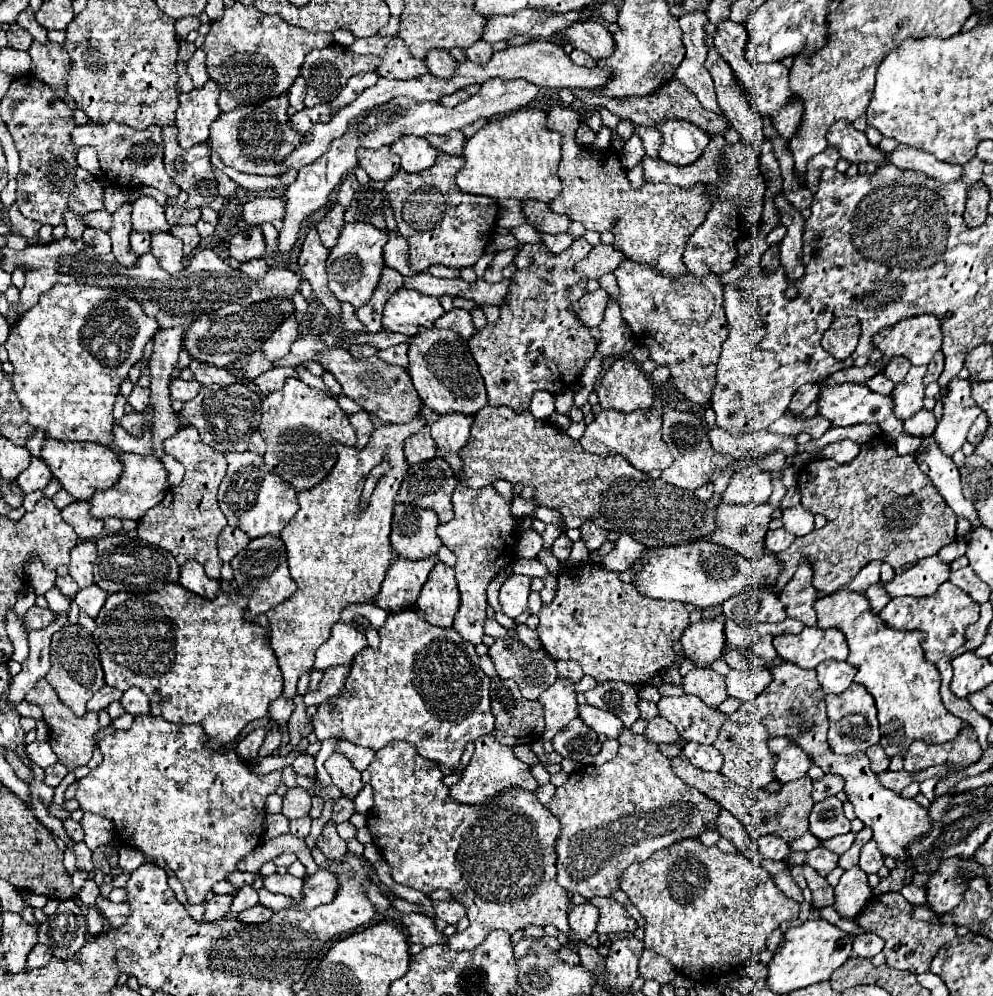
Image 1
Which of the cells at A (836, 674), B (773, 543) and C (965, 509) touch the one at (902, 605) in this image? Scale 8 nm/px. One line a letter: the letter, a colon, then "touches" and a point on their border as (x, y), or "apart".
A: apart
B: apart
C: apart

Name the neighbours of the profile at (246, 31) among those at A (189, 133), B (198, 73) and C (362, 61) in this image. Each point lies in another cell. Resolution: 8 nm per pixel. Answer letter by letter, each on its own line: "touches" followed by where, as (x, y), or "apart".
A: touches (219, 93)
B: touches (206, 63)
C: touches (309, 52)

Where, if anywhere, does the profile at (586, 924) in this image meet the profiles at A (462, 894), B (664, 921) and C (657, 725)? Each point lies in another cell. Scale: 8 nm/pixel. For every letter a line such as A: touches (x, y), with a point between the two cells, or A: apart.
A: touches (568, 924)
B: apart
C: apart

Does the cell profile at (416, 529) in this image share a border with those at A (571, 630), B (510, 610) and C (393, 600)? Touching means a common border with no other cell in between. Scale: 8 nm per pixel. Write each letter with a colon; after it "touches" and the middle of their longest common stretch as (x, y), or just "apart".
A: apart
B: apart
C: touches (417, 558)

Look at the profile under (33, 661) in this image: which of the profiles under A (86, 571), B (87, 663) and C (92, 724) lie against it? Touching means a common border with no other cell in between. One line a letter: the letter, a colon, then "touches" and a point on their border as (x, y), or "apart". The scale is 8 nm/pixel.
A: apart
B: touches (49, 651)
C: touches (33, 686)

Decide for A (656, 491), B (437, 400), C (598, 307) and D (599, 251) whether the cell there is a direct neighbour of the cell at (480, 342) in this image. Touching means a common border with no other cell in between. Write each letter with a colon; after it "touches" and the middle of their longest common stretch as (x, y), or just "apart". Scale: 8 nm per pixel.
A: touches (507, 406)
B: touches (478, 370)
C: touches (576, 315)
D: touches (581, 260)

